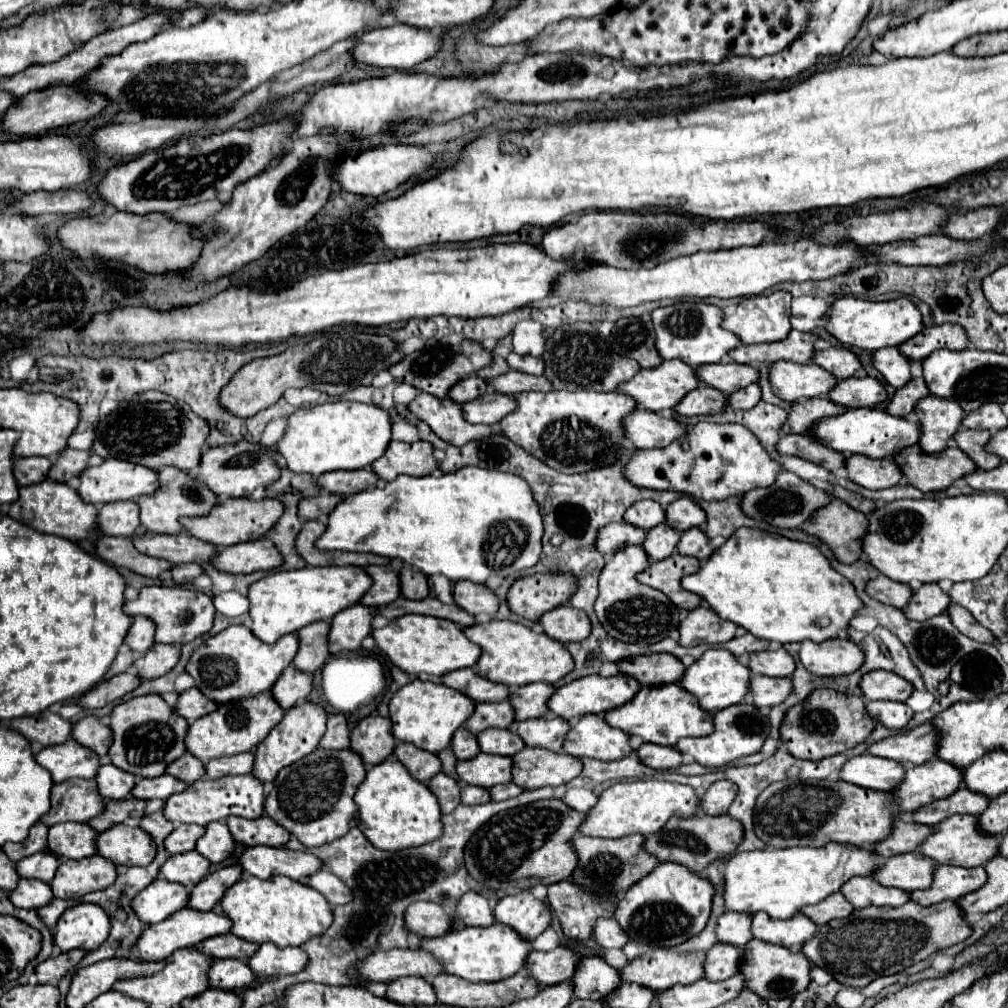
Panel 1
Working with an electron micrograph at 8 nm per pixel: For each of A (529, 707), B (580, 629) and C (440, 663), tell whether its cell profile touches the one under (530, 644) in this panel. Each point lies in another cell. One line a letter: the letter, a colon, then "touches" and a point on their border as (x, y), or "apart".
A: touches (532, 683)
B: touches (553, 638)
C: touches (474, 642)

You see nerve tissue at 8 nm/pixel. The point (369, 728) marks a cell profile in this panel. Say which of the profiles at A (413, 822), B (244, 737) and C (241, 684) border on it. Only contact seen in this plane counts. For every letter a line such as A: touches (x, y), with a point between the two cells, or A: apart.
A: touches (379, 762)
B: apart
C: apart

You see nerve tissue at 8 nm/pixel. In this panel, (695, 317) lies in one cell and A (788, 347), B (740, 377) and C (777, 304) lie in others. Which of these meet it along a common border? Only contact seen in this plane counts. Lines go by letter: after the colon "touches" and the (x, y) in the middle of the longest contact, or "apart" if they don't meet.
A: touches (732, 349)
B: touches (709, 363)
C: touches (729, 331)

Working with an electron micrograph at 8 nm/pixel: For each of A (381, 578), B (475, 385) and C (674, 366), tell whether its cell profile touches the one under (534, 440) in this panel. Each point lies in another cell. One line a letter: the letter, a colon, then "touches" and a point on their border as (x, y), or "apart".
A: apart
B: apart
C: touches (628, 395)

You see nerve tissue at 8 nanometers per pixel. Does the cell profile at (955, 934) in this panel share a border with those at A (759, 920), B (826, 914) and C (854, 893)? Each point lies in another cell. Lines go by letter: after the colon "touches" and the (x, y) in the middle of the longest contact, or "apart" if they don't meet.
A: touches (809, 938)
B: touches (837, 918)
C: touches (882, 905)

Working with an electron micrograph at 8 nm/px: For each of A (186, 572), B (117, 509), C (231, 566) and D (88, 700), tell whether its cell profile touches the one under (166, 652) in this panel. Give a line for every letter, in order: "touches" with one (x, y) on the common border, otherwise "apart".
A: apart
B: apart
C: apart
D: touches (136, 673)

